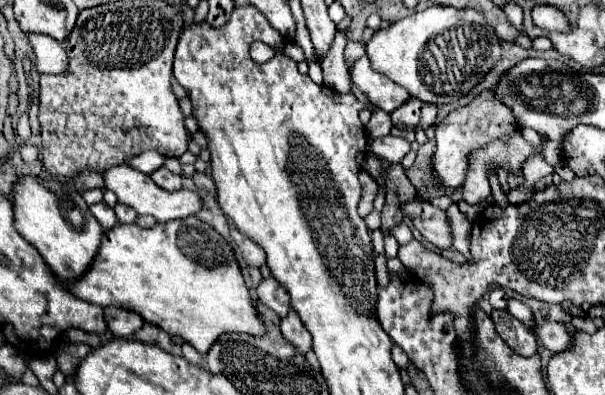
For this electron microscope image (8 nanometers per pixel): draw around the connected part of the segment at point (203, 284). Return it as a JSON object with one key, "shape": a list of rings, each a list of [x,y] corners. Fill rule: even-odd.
{"shape":[[[196,216],[156,224],[154,228],[140,228],[138,224],[114,226],[112,230],[104,232],[98,254],[94,256],[94,262],[88,266],[88,270],[72,282],[62,282],[62,286],[84,302],[98,304],[102,308],[118,306],[136,312],[146,322],[160,326],[168,334],[182,336],[200,354],[206,354],[208,346],[222,332],[244,332],[252,336],[264,334],[264,326],[254,310],[254,298],[244,284],[230,244],[214,228],[210,228]]]}

